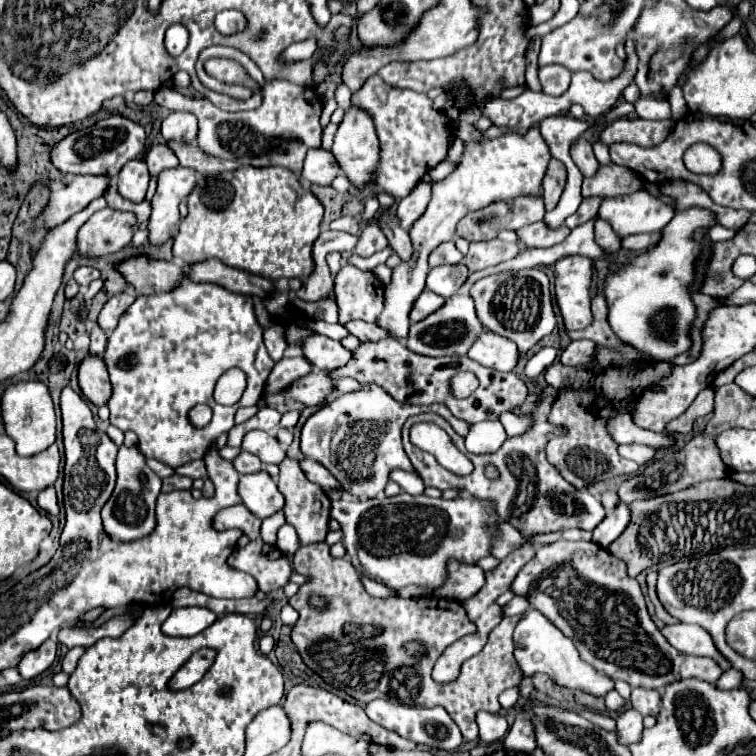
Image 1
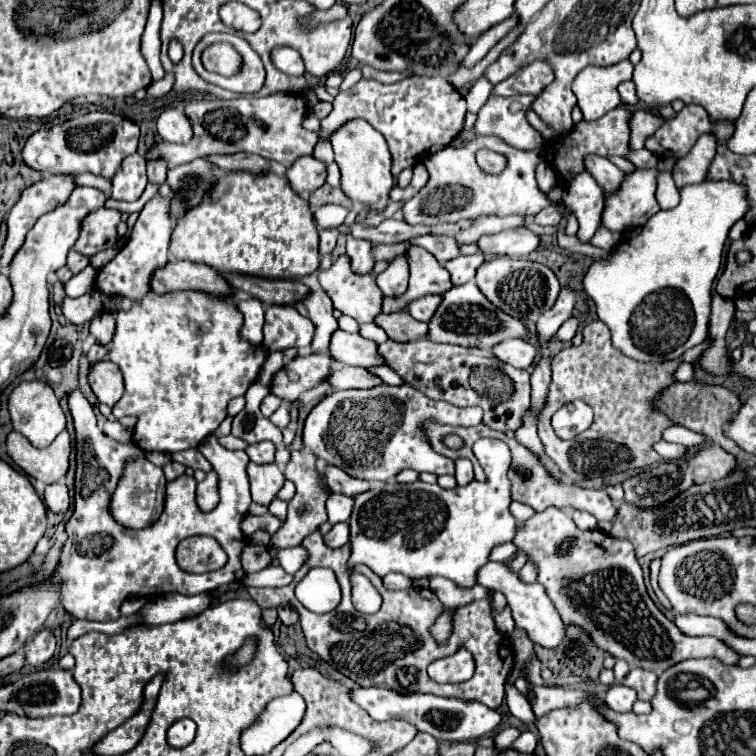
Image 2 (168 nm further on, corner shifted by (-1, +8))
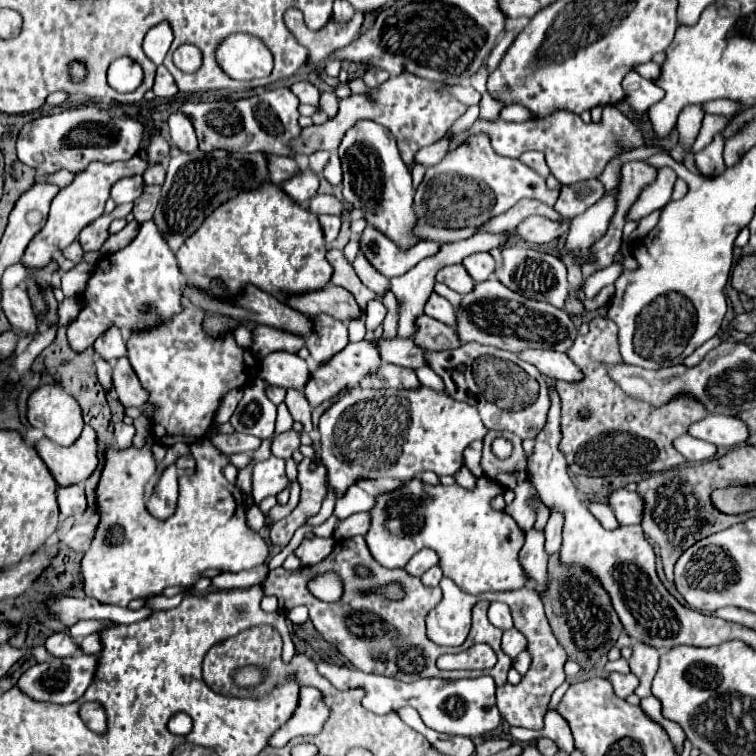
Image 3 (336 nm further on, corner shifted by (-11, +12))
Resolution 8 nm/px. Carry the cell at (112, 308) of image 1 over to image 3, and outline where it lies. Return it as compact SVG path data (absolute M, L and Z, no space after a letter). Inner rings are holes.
M109 326L105 334L101 334L95 344L93 344L95 352L99 352L101 358L105 360L117 360L121 358L123 354L127 354L127 348L125 348L125 340L123 340L123 334L117 326Z

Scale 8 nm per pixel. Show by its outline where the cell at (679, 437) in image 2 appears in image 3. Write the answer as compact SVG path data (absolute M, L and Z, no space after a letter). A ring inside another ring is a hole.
M707 416L691 424L689 434L715 446L731 448L747 440L747 426L735 416Z

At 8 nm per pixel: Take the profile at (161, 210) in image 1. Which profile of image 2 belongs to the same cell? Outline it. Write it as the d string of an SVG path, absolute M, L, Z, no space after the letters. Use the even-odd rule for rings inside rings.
M155 196L153 200L149 200L145 204L145 208L141 210L133 230L131 230L131 238L127 240L127 244L119 250L119 254L107 262L101 272L97 272L97 280L95 280L95 288L107 296L123 296L123 298L131 298L135 302L141 302L145 296L151 294L151 276L157 268L167 266L169 262L169 238L171 238L171 218L169 218L169 200Z

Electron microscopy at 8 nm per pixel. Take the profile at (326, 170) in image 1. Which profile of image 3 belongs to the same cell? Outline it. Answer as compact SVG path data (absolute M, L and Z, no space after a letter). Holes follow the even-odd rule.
M303 170L303 172L297 172L293 178L289 178L287 182L281 184L283 190L297 202L297 204L303 204L305 200L313 198L317 194L317 188L319 188L319 176L313 172L313 170Z

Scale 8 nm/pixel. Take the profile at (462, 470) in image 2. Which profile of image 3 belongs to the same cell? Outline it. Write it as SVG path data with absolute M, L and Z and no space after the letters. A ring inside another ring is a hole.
M477 440L477 442L471 442L467 448L465 448L465 466L479 478L483 476L481 472L481 446L483 442Z

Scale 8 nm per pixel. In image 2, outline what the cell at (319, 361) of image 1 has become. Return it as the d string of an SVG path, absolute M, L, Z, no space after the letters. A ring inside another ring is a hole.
M335 330L329 344L329 354L333 360L349 366L381 366L381 354L377 352L377 342L363 338L361 334L347 334L345 330Z

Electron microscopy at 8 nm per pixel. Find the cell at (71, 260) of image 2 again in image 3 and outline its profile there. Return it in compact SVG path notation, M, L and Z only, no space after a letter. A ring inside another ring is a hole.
M75 242L75 244L71 244L71 248L65 248L63 250L63 256L65 258L69 258L71 262L75 262L75 264L79 264L81 260L83 260L83 248L81 248L81 244L79 242Z

